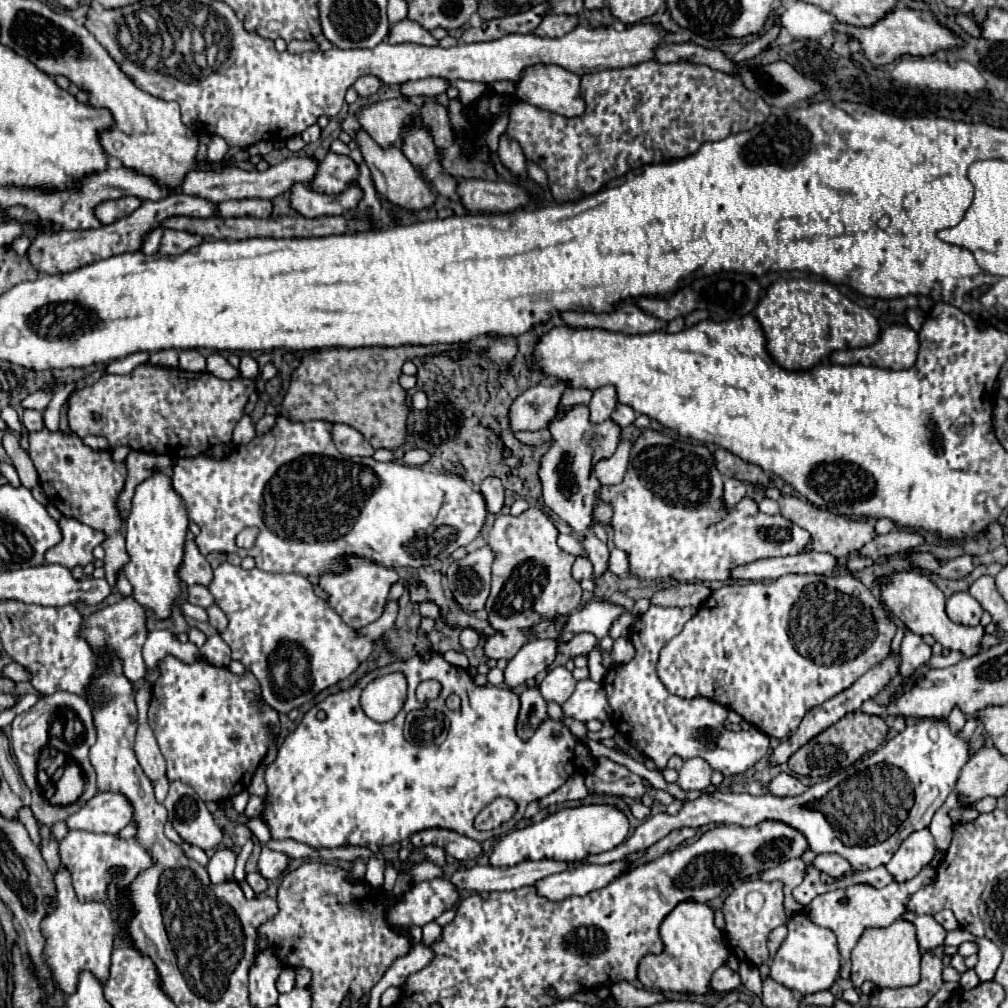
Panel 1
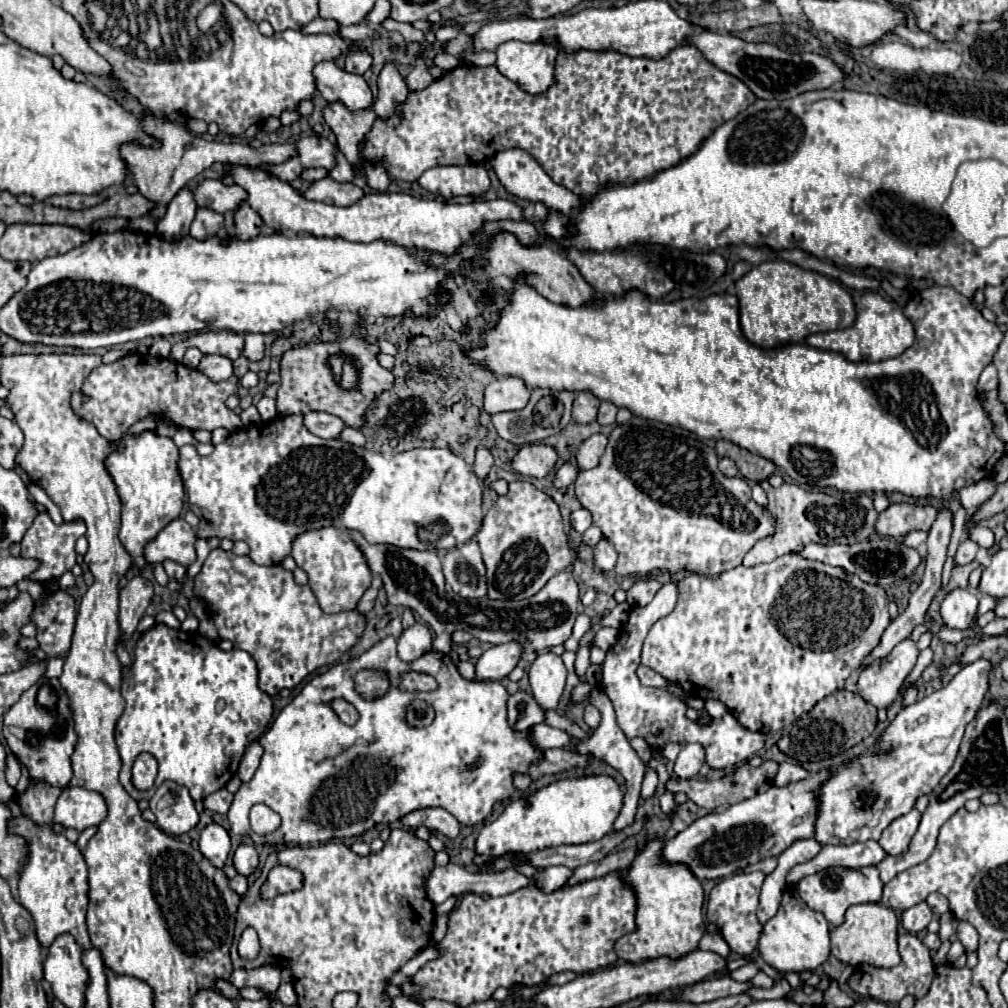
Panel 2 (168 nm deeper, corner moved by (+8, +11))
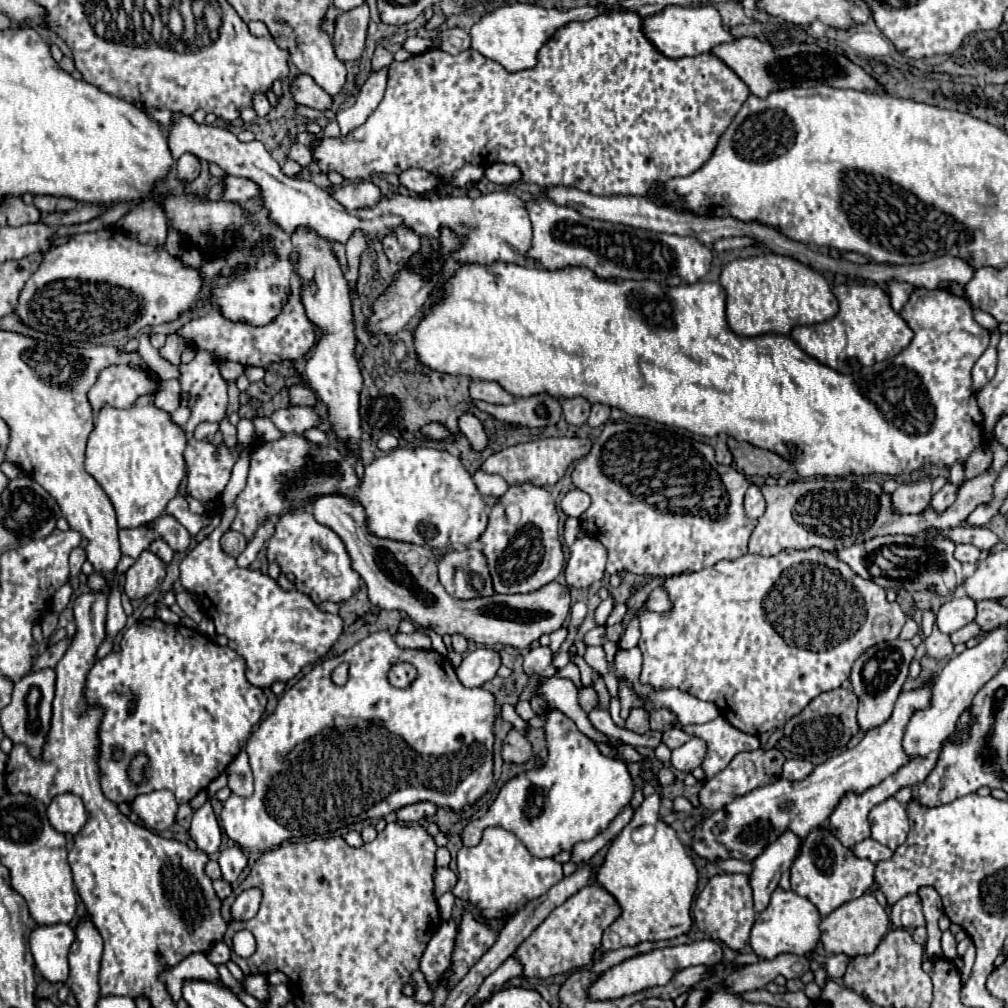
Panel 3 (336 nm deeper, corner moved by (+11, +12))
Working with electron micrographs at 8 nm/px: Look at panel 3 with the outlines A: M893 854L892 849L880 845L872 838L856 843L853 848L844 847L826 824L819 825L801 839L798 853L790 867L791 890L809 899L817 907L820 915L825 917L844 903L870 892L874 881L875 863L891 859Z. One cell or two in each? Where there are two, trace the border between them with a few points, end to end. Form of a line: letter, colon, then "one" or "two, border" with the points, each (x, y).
A: two, border (852, 848), (851, 850), (857, 856), (868, 858), (874, 864)

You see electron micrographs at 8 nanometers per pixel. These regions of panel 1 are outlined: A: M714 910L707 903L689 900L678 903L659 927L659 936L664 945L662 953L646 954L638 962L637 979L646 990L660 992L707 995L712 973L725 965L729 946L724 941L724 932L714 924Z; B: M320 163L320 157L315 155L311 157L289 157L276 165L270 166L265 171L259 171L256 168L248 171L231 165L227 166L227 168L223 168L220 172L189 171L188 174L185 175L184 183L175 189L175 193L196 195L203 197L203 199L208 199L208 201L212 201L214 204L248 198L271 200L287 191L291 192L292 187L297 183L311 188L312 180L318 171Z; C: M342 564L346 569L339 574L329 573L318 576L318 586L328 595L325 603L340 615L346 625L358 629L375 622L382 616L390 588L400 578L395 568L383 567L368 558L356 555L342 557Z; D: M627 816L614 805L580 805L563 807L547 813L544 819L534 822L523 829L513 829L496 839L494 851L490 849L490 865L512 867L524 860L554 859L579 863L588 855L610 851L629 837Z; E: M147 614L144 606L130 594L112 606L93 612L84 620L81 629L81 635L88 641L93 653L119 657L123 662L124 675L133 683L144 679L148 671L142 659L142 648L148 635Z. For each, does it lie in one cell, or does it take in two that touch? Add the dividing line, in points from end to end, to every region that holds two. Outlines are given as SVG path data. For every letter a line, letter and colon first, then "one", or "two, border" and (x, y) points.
A: one
B: one
C: one
D: one
E: one

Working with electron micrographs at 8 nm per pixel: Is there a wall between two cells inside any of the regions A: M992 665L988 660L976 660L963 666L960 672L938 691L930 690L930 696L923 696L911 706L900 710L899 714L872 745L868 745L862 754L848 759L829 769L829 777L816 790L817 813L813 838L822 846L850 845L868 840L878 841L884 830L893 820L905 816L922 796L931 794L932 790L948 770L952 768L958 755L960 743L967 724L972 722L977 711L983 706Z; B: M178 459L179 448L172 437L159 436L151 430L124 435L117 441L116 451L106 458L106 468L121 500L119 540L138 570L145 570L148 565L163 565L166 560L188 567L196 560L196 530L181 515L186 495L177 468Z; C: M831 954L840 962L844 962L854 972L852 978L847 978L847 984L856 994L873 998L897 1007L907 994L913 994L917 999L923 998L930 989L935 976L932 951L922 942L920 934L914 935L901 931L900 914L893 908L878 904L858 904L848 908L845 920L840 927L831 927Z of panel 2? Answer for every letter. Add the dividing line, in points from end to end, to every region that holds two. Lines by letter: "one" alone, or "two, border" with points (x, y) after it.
A: one
B: two, border (181, 516), (173, 519), (143, 548), (143, 555), (149, 564)
C: two, border (901, 931), (897, 936), (900, 960), (894, 966), (875, 967), (864, 963), (851, 968)

